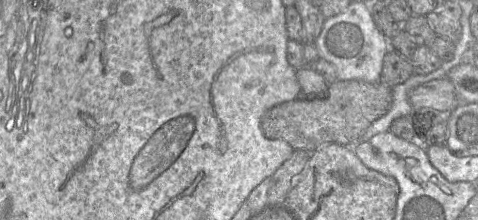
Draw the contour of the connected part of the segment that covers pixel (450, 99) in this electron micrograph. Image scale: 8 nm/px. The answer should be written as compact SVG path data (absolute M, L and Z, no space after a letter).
M447 77L417 86L410 92L409 102L413 109L440 112L450 112L459 104L454 85Z

